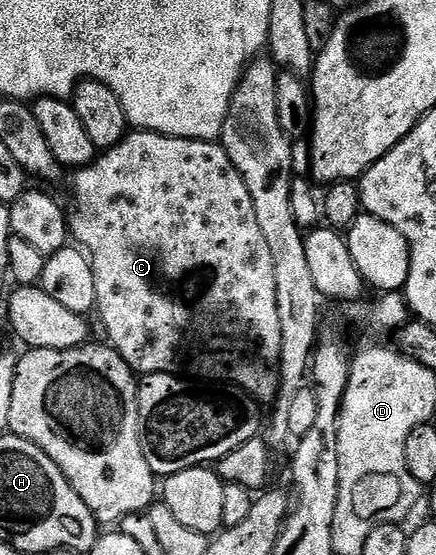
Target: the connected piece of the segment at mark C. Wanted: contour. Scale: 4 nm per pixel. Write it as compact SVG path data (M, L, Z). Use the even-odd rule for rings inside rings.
M135 130L128 133L127 137L121 139L112 150L102 151L95 161L76 169L74 174L75 183L71 186L71 210L69 206L69 230L73 235L74 241L82 247L87 257L91 260L93 284L95 285L95 310L97 315L99 314L100 320L103 321L104 328L107 329L106 341L114 346L115 351L126 360L131 369L140 375L174 374L179 376L198 376L203 380L222 380L227 384L238 384L256 399L274 399L279 389L277 367L279 353L281 352L281 319L277 316L277 276L273 276L273 255L269 252L269 244L265 242L265 236L261 234L261 224L257 224L257 212L253 212L253 200L249 196L249 188L245 188L245 180L241 180L237 168L233 168L233 160L229 160L229 156L223 150L222 145L218 141L202 142L196 138L170 138L164 134L155 134L152 130Z

